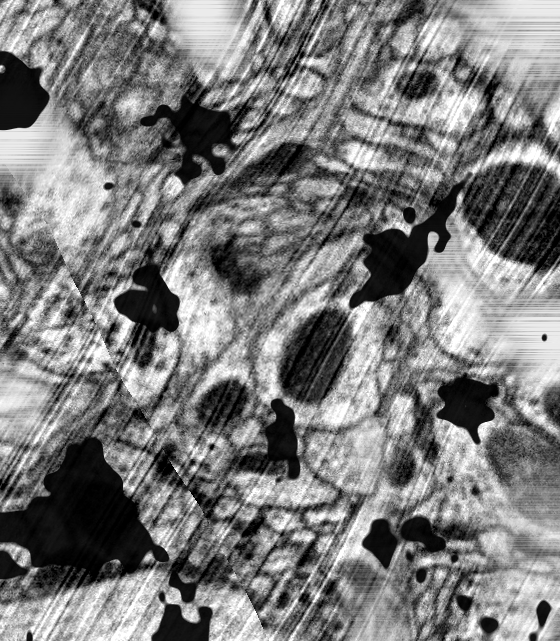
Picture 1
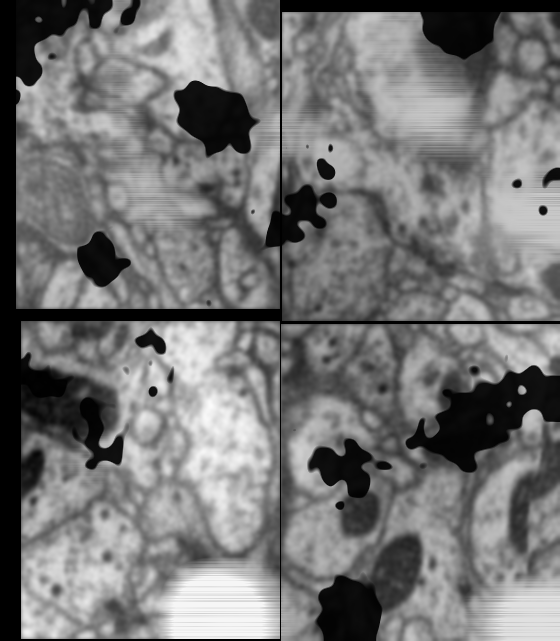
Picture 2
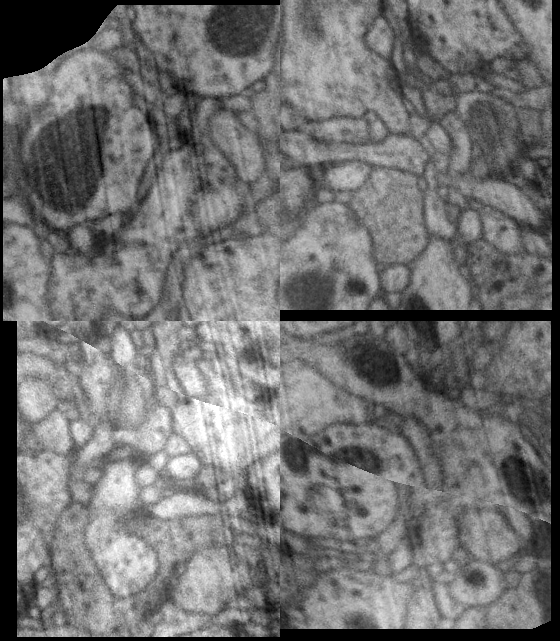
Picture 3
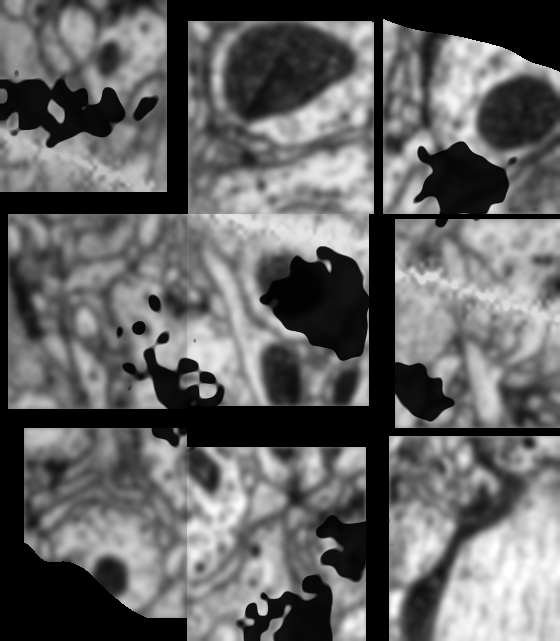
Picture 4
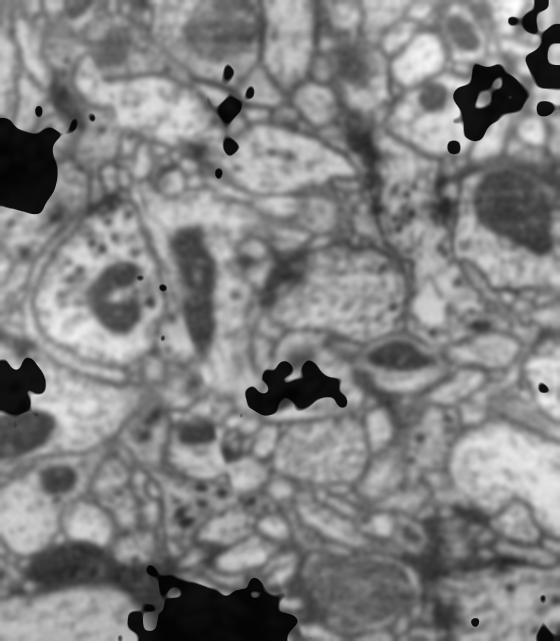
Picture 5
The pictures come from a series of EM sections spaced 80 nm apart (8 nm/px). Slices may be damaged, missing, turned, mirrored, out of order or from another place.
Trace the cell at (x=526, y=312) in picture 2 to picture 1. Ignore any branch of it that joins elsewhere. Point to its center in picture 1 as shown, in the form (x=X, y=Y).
(x=304, y=85)

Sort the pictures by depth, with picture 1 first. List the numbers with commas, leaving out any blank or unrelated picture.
1, 4, 3, 5, 2

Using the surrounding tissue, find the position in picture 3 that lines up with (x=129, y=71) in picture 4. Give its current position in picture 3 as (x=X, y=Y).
(x=24, y=291)

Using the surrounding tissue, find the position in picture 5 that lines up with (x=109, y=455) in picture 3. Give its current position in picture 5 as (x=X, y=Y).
(x=216, y=127)

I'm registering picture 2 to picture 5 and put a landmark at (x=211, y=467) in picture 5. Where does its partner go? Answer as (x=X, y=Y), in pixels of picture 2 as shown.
(x=411, y=363)

